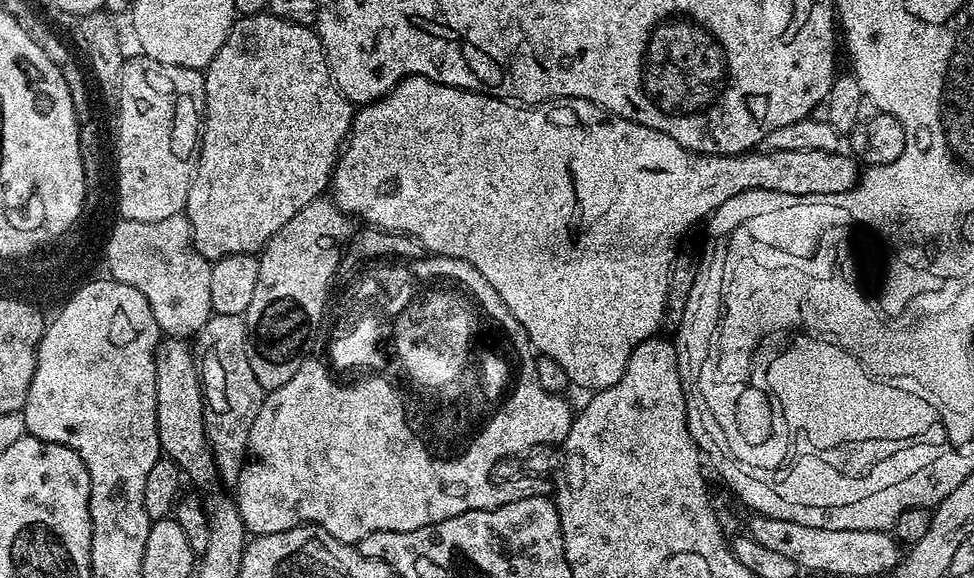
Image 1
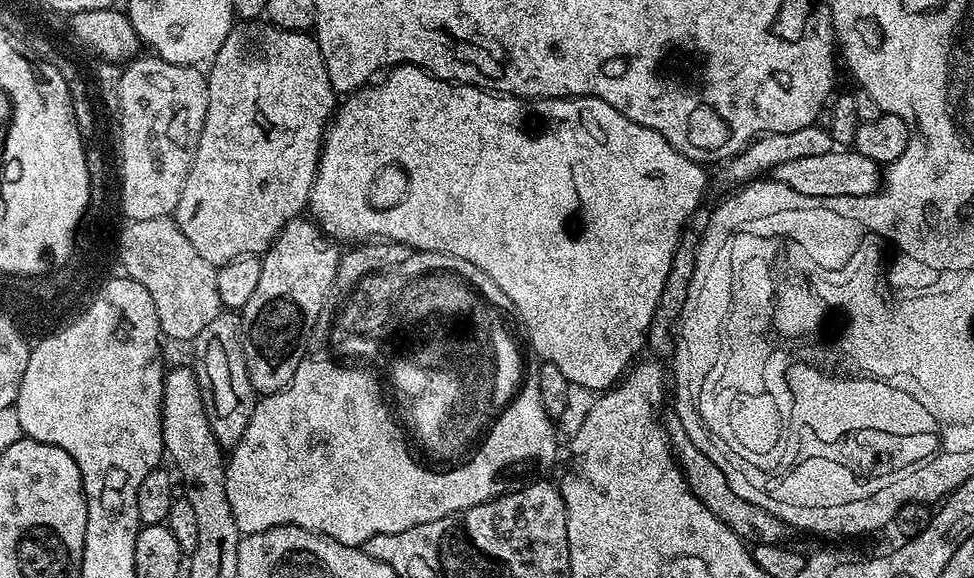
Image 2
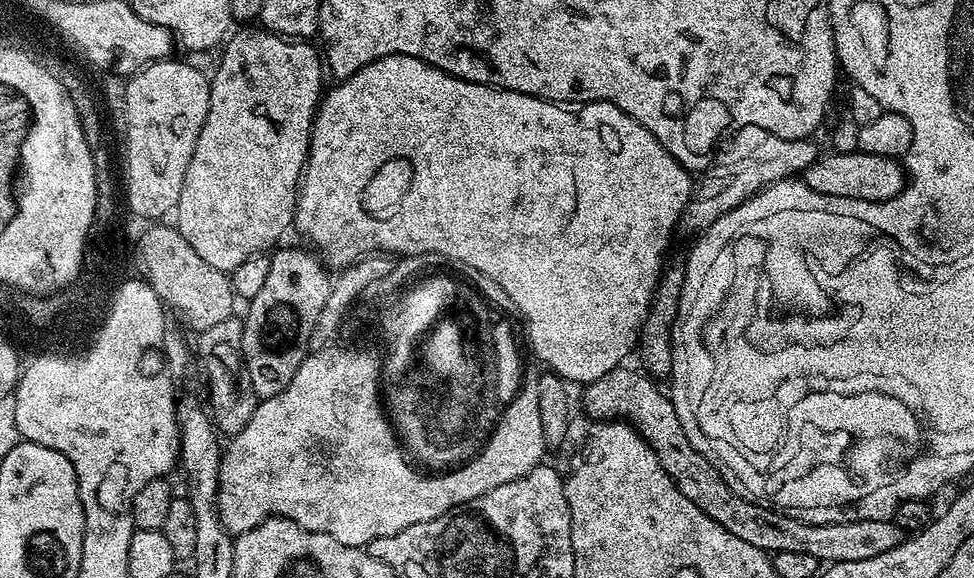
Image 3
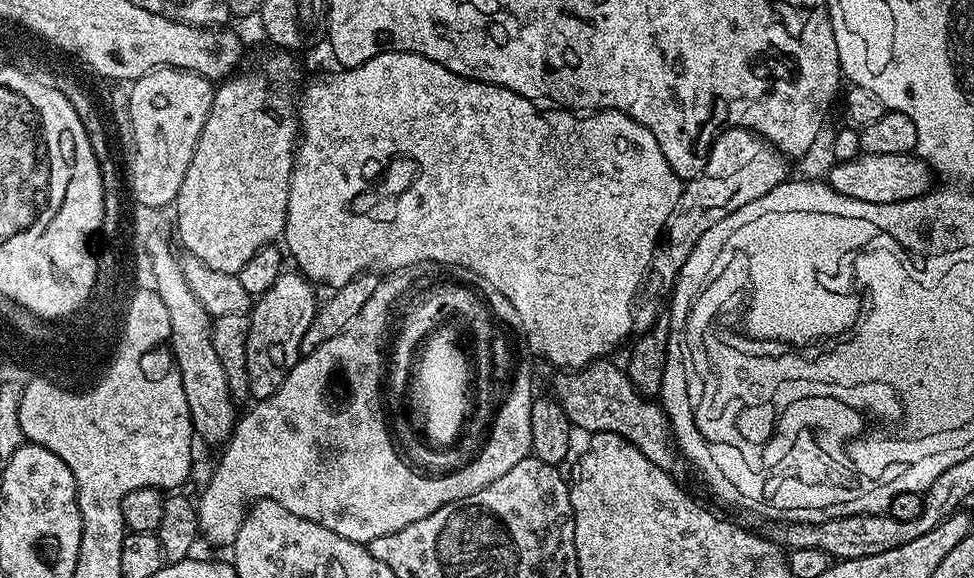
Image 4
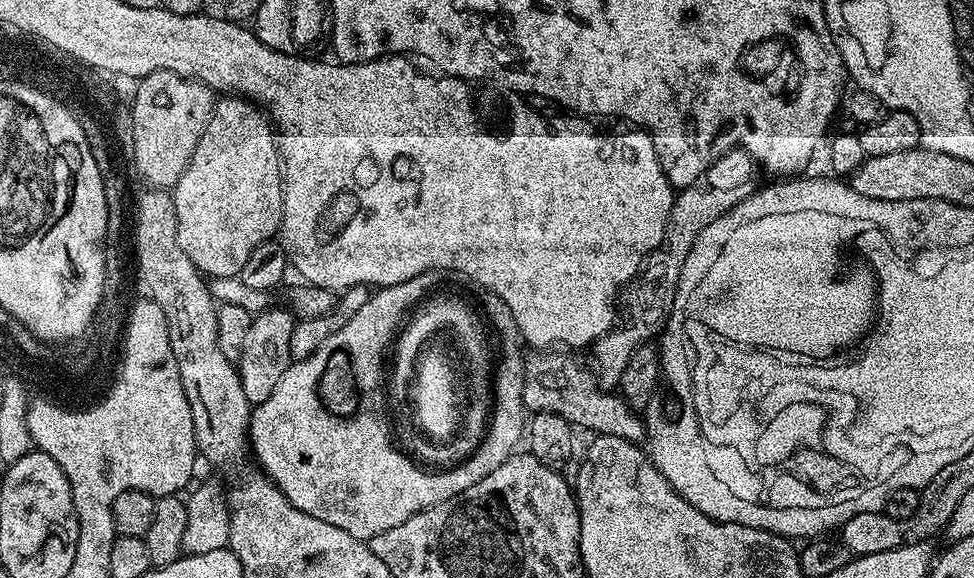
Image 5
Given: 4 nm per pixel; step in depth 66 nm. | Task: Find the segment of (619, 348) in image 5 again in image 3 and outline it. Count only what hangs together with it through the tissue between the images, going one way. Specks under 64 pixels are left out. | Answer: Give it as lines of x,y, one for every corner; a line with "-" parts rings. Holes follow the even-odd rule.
742,126
731,133
732,141
728,148
721,147
715,153
714,162
704,169
698,183
692,189
692,196
682,213
682,228
691,234
699,234
708,228
722,214
734,210
766,186
779,180
799,177
811,164
822,155
822,149
815,144
815,139
791,140
778,138
762,126

